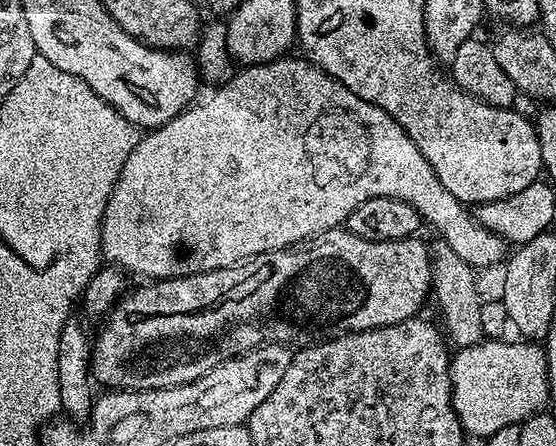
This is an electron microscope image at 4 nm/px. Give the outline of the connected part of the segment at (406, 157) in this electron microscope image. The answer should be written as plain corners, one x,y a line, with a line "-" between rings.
283,57
274,59
270,63
255,63
243,66
235,70
221,85
213,88
214,92
205,99
199,98
190,104
185,111
181,111
172,121
164,125
147,130
139,138
136,149
128,153
128,161
124,161
124,169
120,169
120,177
112,189
112,197
108,197
108,205
104,209
102,218
102,257
107,264
121,269
123,272
134,275
147,275
150,281
159,279
179,279
185,275
199,275
225,267
237,267
245,263
247,259
253,259
255,255
263,255
269,251
279,251
285,247
291,247
293,243
299,243
330,231
333,227
342,227
349,214
358,205
372,198
392,198
404,201
418,210
427,224
431,223
438,232
437,238
442,239
448,245
452,245
456,257
475,269
481,267
494,267
503,262
508,255
508,244
496,233
484,229
480,221
474,219
468,210
467,204
460,202
444,185
440,185
440,177
428,165
424,153
404,133
404,129
384,109
356,97
352,89
340,85
328,73
324,73
314,63
305,57
290,59

